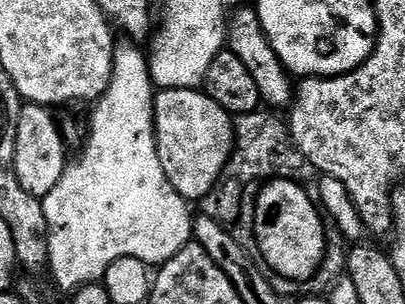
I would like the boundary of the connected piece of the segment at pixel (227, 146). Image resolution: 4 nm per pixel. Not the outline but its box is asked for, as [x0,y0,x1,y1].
[154,90,234,201]

